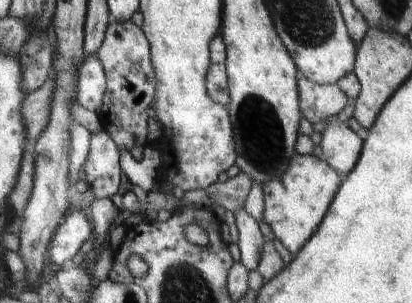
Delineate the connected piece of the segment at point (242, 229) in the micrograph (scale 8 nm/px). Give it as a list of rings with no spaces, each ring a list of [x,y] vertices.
[[[237,208],[237,212],[233,212],[239,232],[237,236],[238,247],[240,250],[241,264],[247,270],[257,270],[265,238],[259,229],[258,222],[249,216],[244,209]]]

